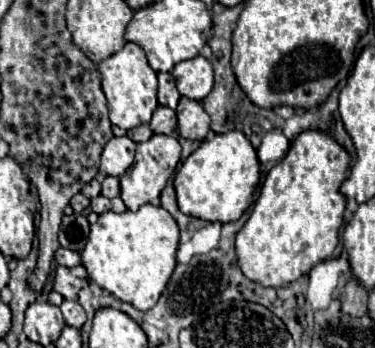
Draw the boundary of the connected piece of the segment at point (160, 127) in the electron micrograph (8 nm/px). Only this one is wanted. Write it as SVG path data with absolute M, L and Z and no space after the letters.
M158 106L152 114L150 128L156 134L176 134L176 112L166 106Z

